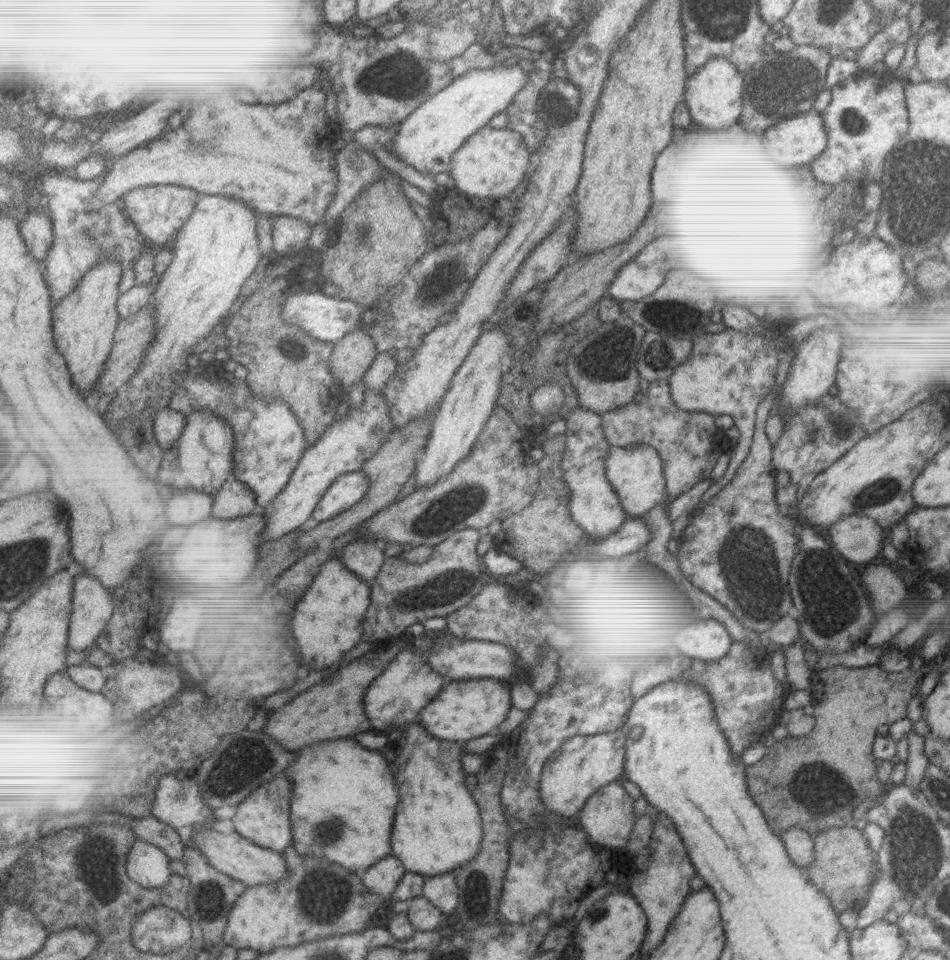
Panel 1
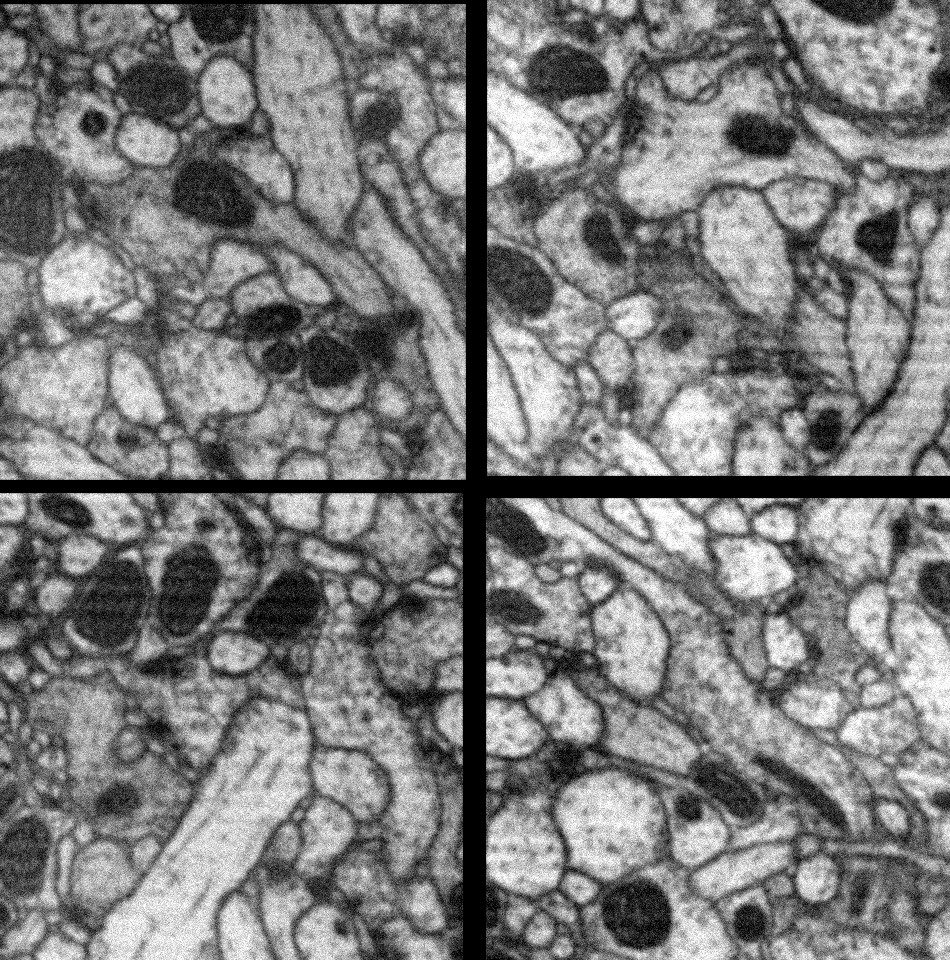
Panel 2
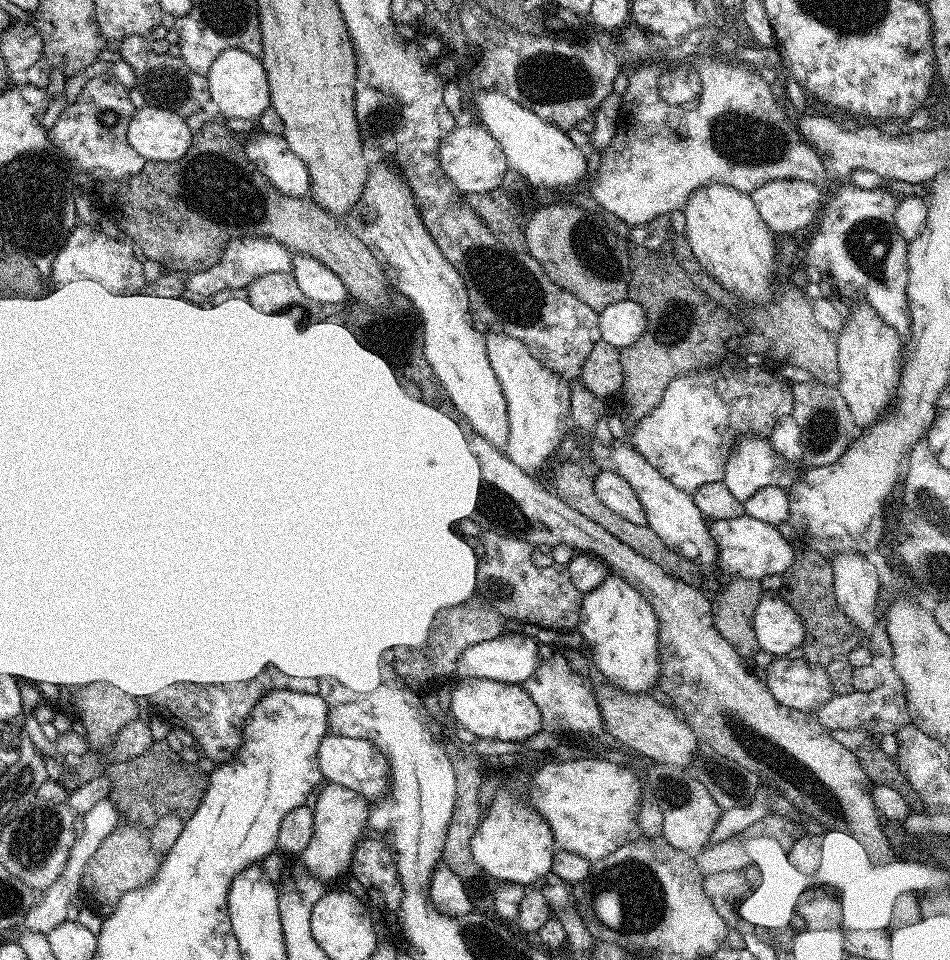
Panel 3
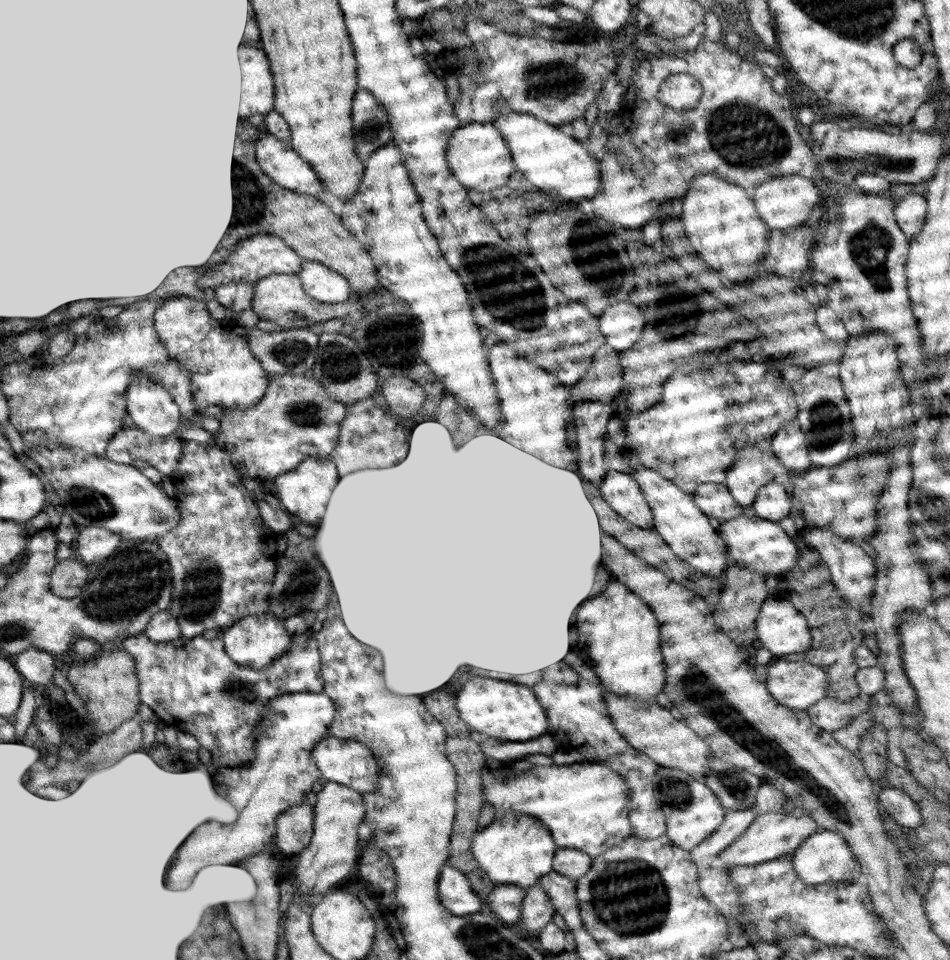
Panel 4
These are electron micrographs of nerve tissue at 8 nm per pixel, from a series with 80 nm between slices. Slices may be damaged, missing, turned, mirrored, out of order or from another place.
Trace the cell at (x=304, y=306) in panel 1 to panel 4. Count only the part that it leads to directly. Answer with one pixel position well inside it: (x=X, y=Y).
(x=622, y=324)

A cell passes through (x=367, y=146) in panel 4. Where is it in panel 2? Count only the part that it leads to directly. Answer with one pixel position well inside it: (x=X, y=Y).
(x=374, y=111)

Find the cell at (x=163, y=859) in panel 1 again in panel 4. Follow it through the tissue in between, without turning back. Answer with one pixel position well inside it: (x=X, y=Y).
(x=825, y=858)

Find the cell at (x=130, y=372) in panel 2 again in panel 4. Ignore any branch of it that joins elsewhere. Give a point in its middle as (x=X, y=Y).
(x=151, y=406)

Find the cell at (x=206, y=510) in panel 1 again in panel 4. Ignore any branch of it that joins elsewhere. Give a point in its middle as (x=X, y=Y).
(x=773, y=503)

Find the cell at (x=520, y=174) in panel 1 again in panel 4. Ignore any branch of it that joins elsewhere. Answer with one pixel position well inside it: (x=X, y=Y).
(x=477, y=155)

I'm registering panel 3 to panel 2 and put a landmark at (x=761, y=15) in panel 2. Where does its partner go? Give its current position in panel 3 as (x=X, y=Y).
(x=750, y=20)

